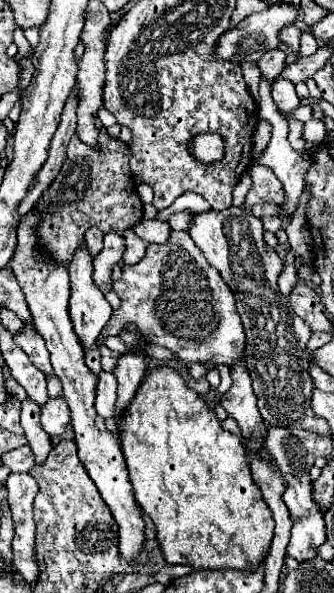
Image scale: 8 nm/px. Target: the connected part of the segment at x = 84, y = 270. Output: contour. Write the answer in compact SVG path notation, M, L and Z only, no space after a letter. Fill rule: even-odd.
M81 244L73 256L73 262L69 266L69 276L71 276L71 298L69 298L69 314L71 314L71 322L73 328L79 336L79 342L85 350L93 348L93 344L97 342L97 336L101 334L101 330L105 328L105 324L109 322L113 310L109 306L109 302L105 300L105 296L101 294L101 290L93 284L93 264L91 264L91 254L87 252L87 248Z

